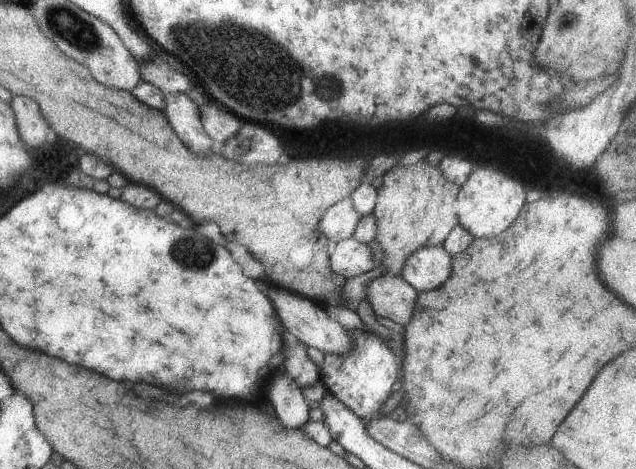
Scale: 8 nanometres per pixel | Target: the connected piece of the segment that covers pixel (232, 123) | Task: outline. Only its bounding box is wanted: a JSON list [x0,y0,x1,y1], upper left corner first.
[199,103,241,150]

